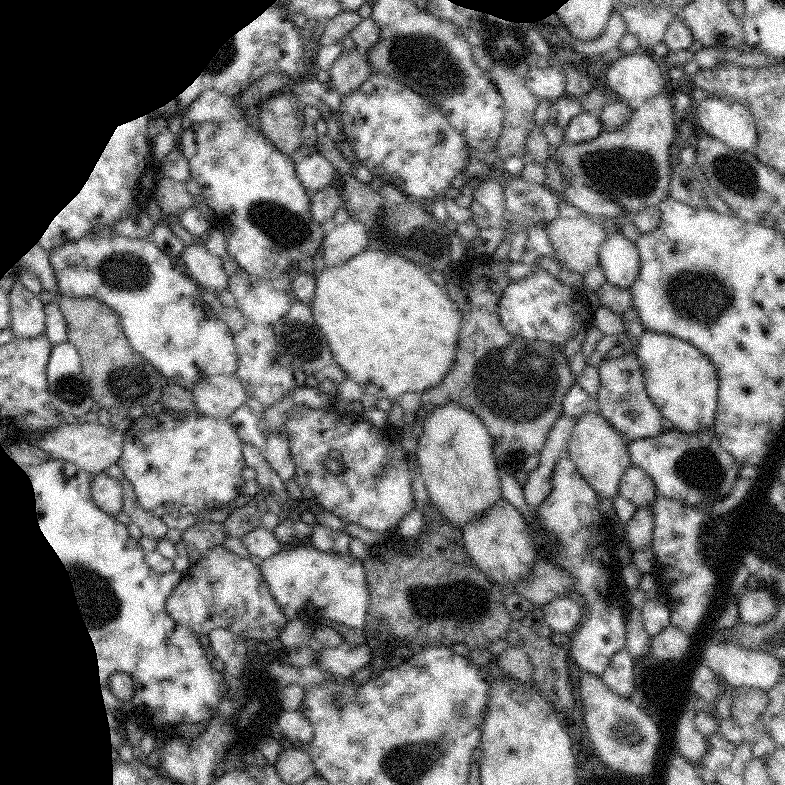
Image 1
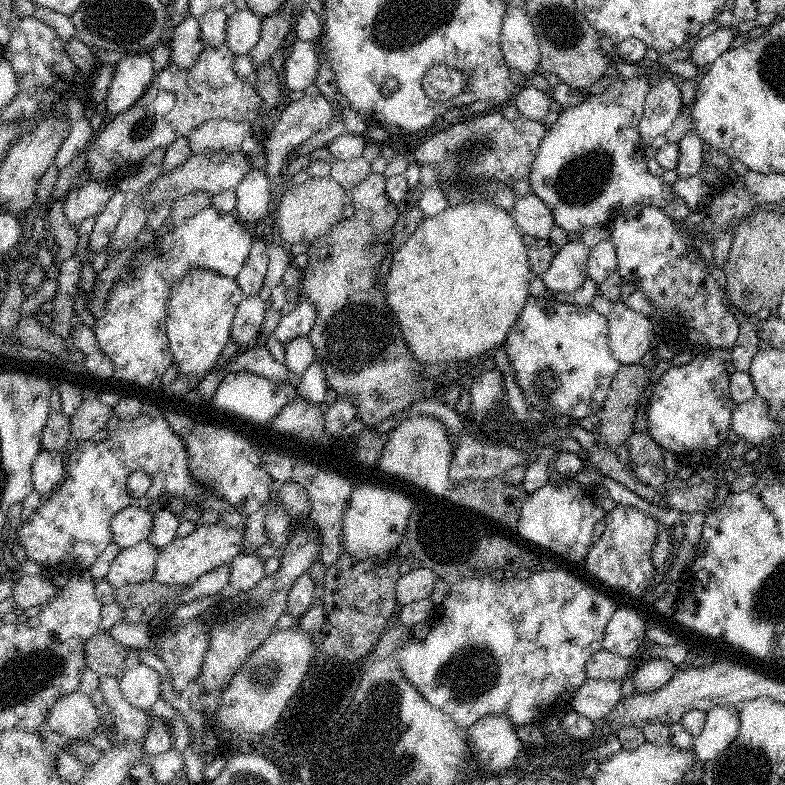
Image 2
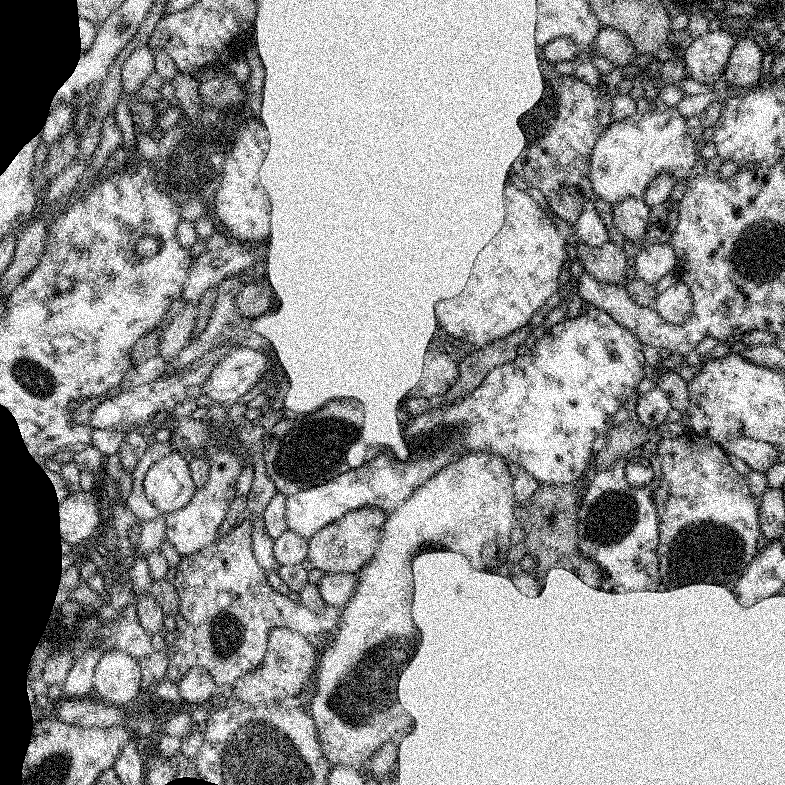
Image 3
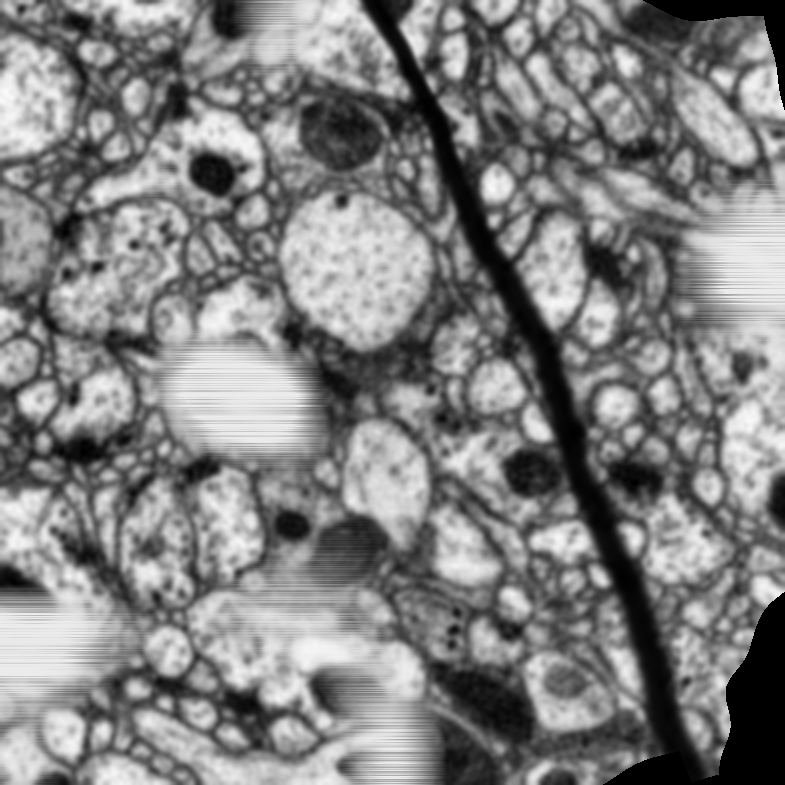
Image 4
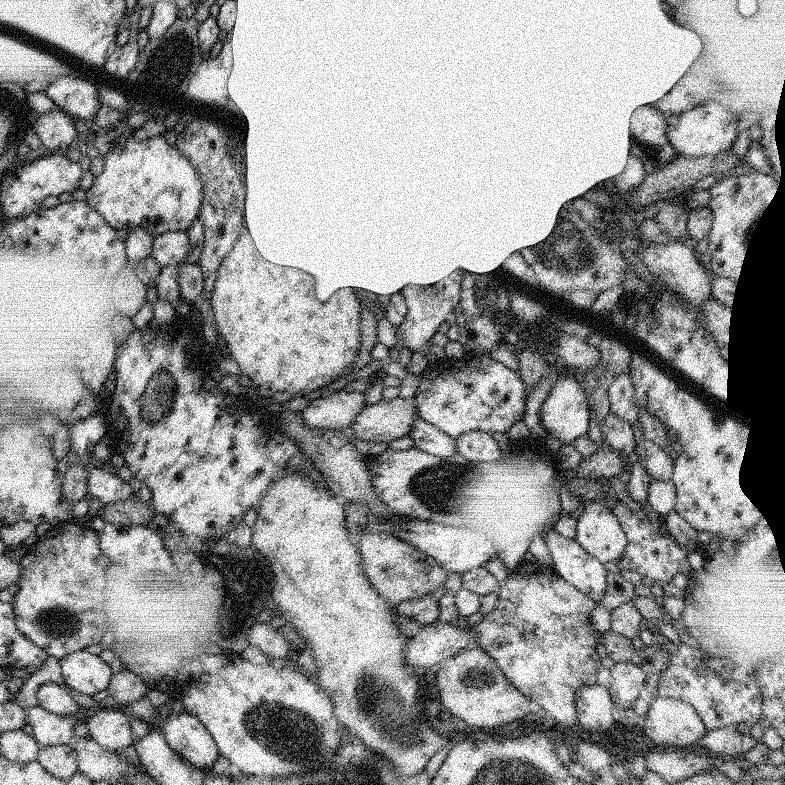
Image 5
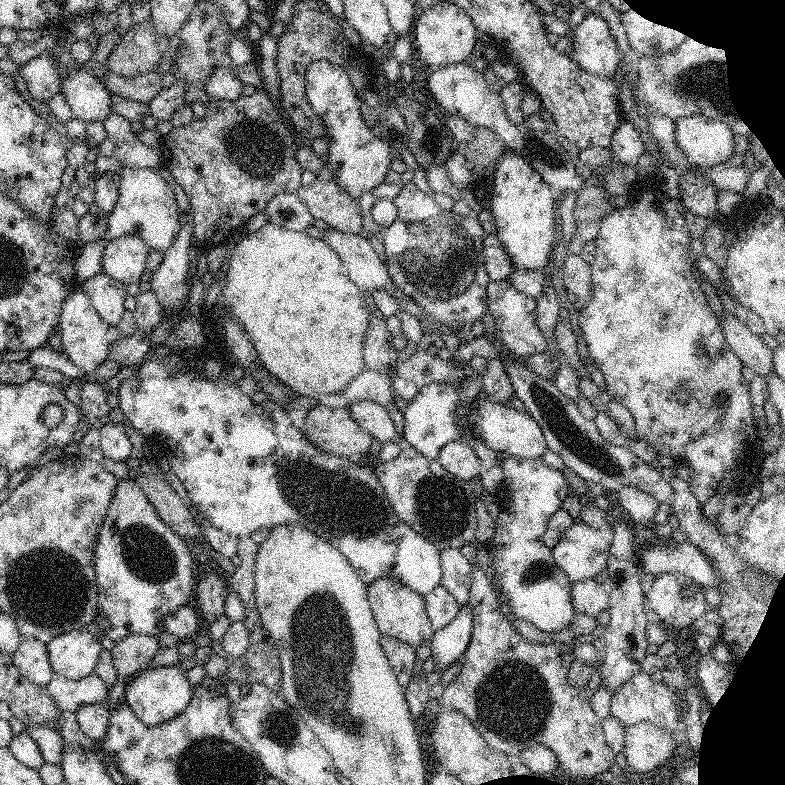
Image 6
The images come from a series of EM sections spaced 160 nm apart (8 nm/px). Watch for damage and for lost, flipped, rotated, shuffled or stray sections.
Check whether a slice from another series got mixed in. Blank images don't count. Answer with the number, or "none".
none

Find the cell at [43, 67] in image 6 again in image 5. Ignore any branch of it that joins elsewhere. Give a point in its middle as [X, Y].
[57, 130]

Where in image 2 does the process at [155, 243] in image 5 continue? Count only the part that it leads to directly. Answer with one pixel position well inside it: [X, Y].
[533, 219]

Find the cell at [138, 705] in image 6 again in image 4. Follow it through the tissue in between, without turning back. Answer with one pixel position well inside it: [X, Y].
[287, 734]

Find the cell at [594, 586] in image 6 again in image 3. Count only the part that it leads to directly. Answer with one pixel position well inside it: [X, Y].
[152, 533]

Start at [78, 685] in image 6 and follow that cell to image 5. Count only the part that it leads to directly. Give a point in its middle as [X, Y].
[49, 728]

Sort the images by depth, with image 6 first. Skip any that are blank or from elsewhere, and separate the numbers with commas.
6, 3, 5, 4, 2, 1

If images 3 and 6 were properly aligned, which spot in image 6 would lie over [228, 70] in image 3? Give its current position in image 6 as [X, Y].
[538, 137]

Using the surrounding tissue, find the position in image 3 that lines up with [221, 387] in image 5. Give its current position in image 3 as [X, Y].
[557, 330]

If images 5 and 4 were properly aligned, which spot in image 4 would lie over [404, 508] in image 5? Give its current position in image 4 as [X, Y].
[493, 495]

